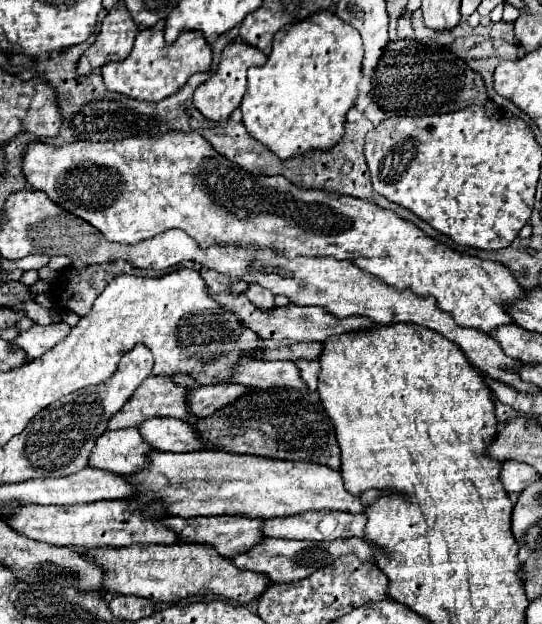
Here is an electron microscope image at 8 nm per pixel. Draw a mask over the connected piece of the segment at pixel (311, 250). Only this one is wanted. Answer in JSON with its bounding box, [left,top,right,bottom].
[22,131,524,335]

